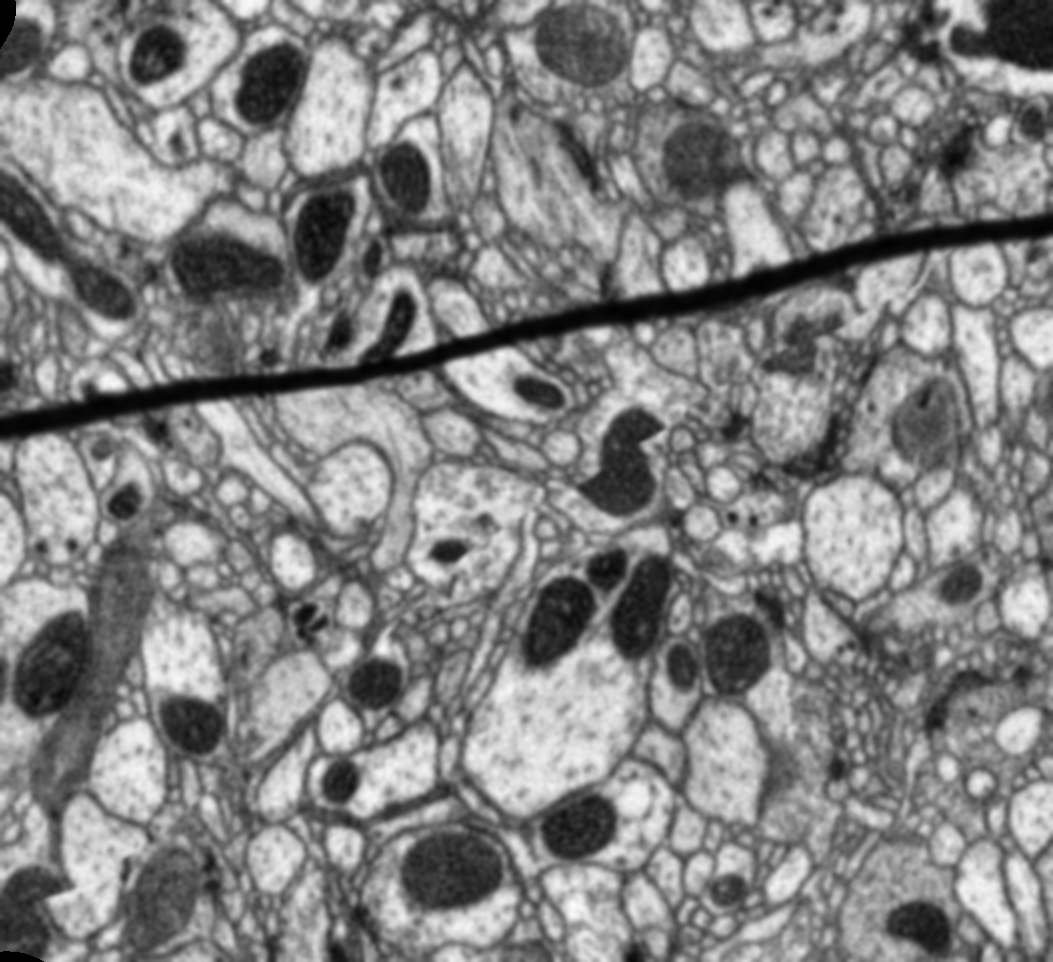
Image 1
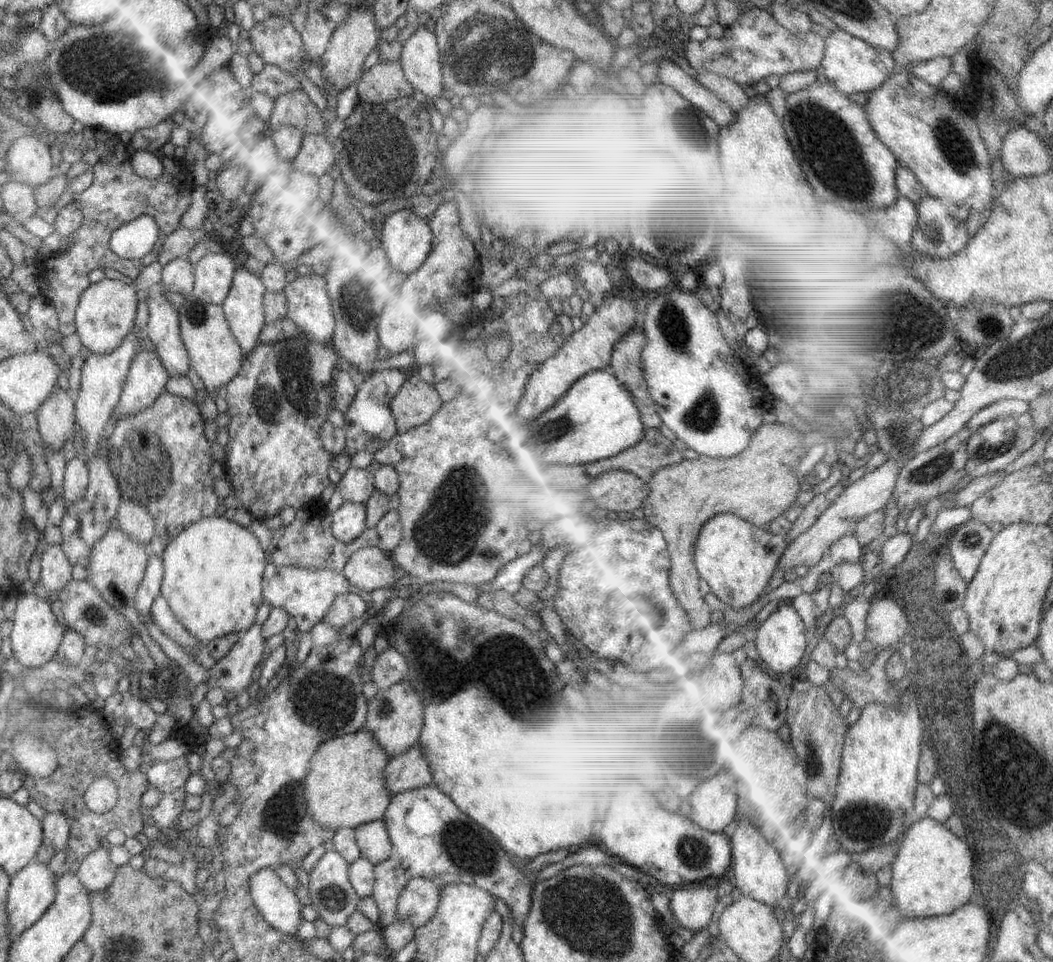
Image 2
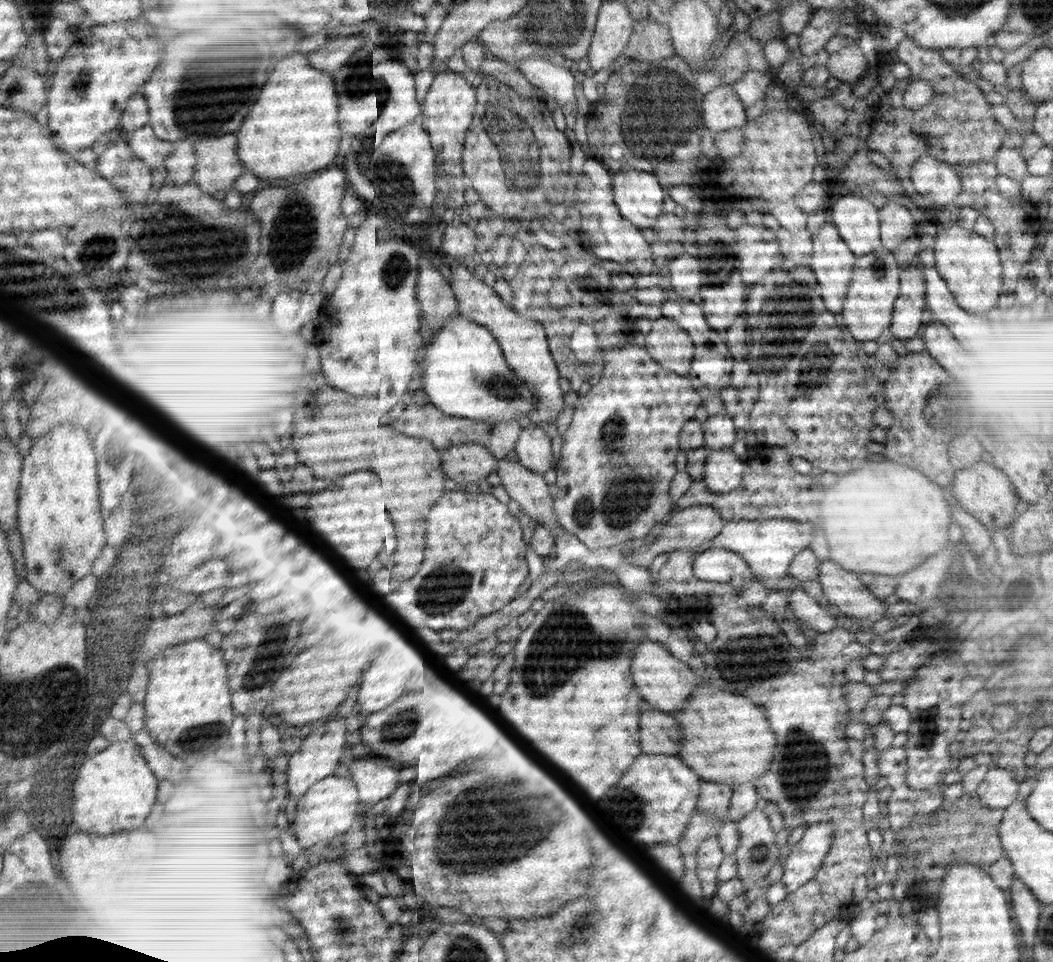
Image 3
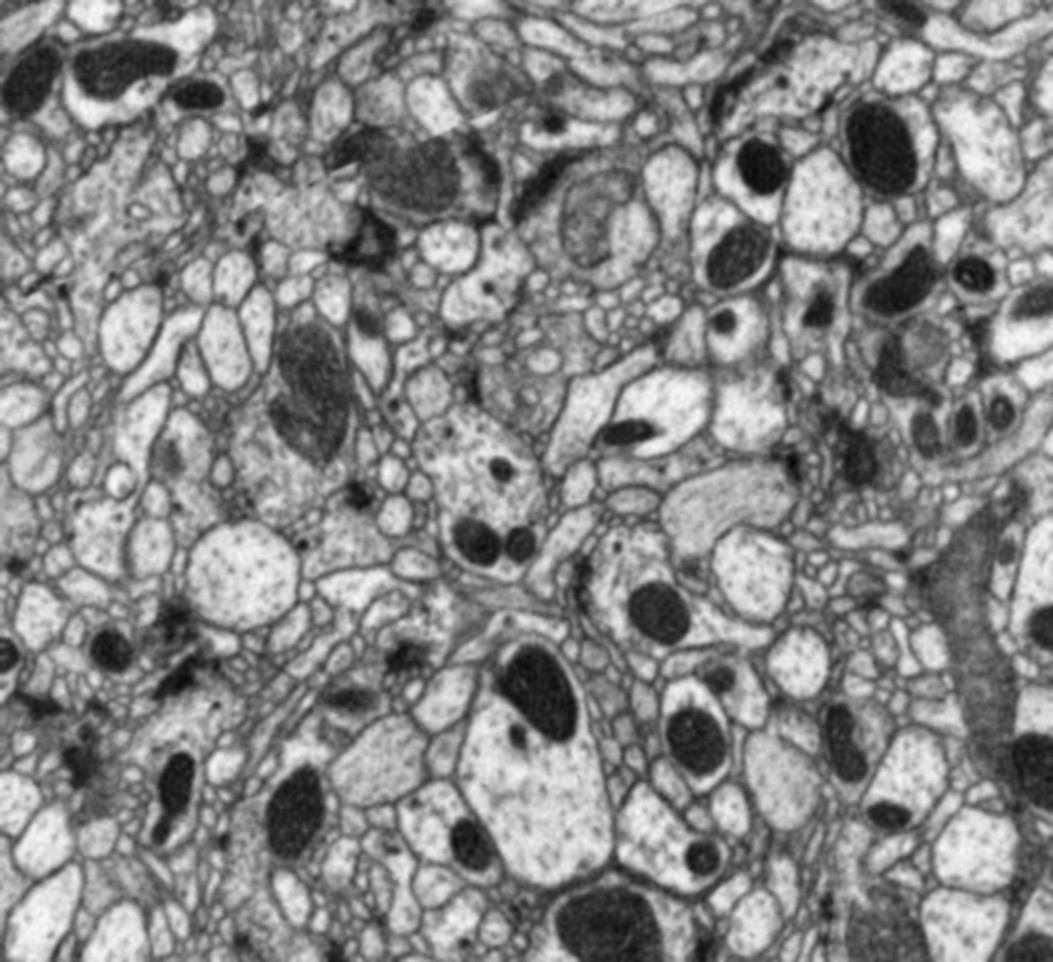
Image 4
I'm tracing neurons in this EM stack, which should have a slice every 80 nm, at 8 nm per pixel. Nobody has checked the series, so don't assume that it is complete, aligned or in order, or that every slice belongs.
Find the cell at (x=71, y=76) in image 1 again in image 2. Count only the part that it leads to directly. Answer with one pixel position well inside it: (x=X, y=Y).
(x=1025, y=153)

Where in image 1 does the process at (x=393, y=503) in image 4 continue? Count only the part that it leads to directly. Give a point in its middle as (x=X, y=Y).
(x=723, y=485)

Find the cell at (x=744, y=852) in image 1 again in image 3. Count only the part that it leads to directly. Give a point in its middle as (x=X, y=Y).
(x=757, y=855)

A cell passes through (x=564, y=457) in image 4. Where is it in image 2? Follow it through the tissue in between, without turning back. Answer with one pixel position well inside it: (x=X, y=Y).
(x=589, y=349)

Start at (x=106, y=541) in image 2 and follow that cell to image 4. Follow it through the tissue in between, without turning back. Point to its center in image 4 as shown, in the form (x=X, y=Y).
(x=151, y=549)

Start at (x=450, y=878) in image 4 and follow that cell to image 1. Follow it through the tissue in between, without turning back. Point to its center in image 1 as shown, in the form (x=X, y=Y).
(x=643, y=902)

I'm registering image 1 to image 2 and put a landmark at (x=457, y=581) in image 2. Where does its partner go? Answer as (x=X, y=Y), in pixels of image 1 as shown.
(x=611, y=532)

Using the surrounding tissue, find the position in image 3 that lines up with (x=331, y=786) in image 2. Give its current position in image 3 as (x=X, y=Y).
(x=755, y=745)

